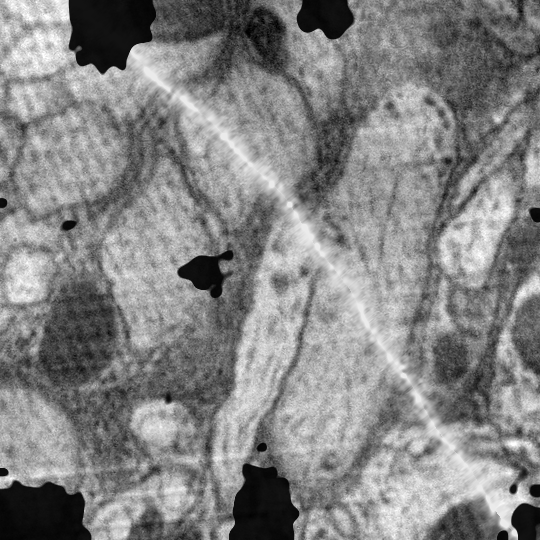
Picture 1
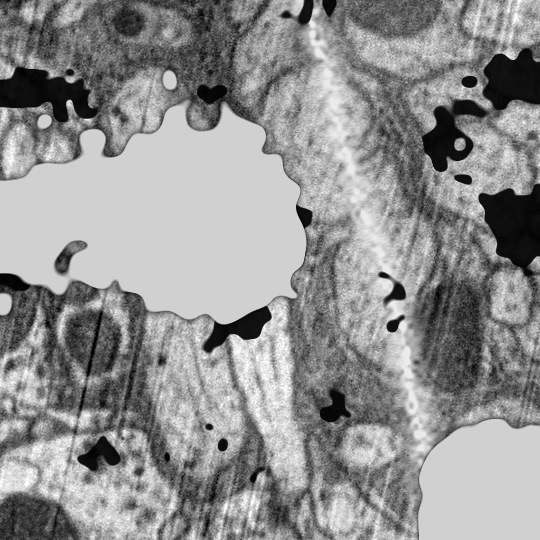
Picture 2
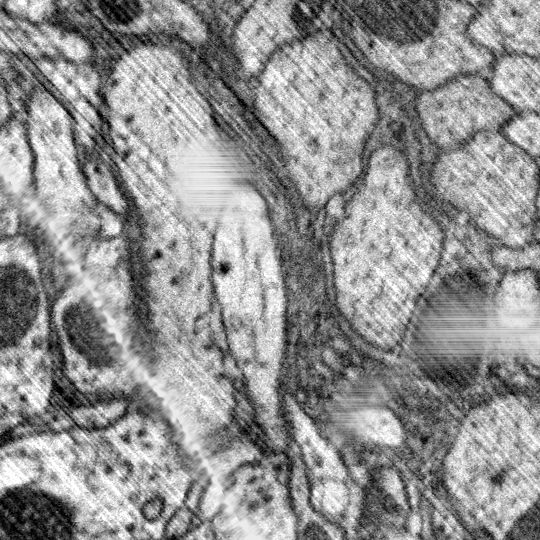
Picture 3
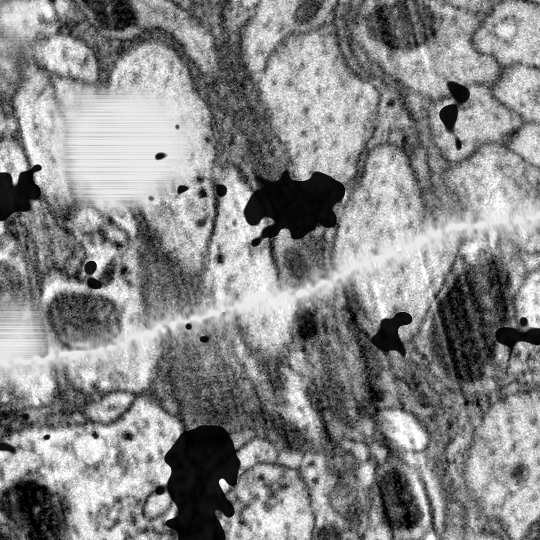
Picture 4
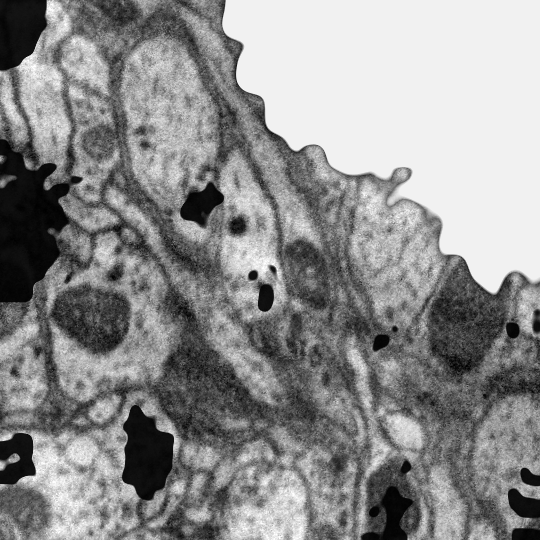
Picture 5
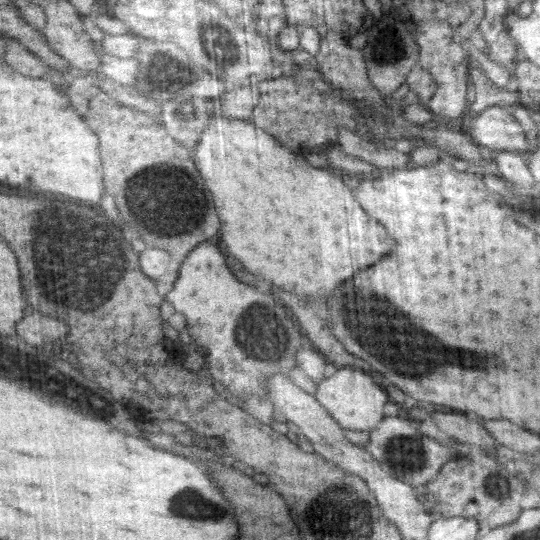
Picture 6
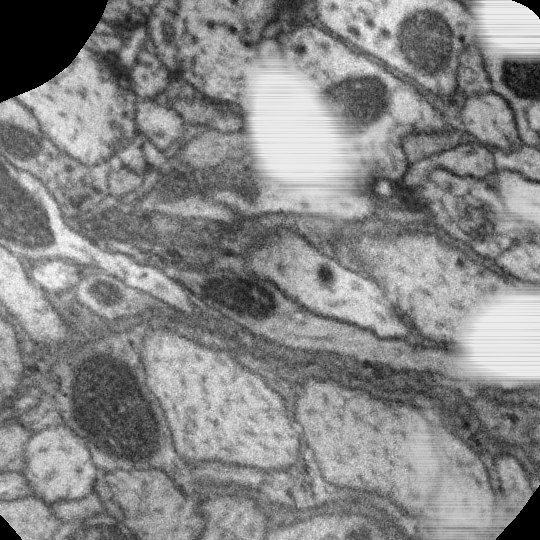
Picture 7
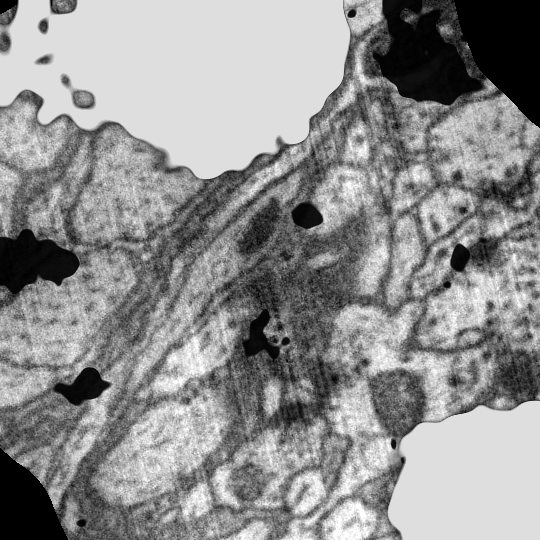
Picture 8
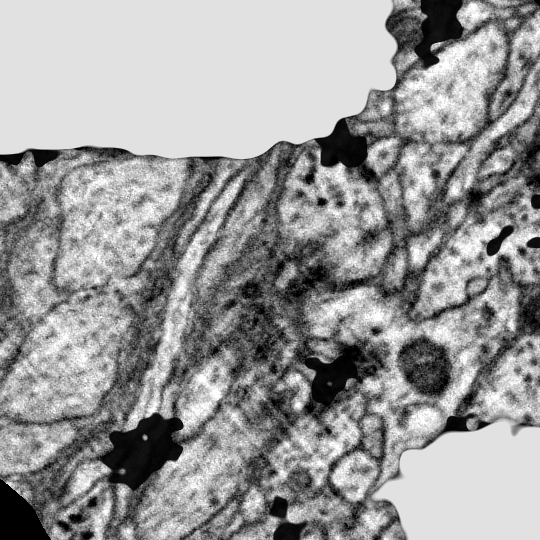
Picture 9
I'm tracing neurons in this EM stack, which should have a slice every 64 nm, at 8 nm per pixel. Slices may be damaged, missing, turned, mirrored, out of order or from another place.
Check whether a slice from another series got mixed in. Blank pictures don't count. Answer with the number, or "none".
6

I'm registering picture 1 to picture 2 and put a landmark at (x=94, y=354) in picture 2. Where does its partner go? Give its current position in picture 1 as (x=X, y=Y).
(x=446, y=367)

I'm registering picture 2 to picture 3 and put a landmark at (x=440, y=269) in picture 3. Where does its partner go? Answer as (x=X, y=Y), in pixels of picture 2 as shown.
(x=441, y=264)

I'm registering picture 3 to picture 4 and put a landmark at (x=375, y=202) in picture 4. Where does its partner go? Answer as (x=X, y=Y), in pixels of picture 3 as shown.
(x=379, y=195)

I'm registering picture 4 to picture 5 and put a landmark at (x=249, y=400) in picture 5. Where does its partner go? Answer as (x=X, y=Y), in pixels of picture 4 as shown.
(x=257, y=398)

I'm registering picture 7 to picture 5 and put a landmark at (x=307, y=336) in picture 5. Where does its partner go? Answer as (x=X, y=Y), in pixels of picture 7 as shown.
(x=196, y=255)

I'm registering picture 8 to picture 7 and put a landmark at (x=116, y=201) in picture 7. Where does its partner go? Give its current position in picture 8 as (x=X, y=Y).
(x=385, y=147)

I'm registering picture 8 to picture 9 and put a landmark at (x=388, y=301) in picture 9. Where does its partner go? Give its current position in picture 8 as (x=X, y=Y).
(x=377, y=329)

